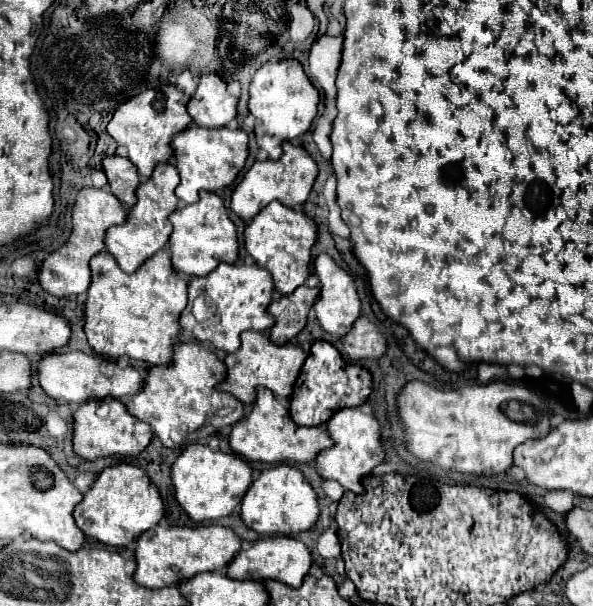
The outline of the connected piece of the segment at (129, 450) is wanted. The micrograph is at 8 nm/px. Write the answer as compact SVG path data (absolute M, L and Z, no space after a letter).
M116 399L104 401L88 401L80 405L74 413L74 451L84 459L112 457L112 455L138 455L152 441L150 425L138 421L128 413L126 405Z

